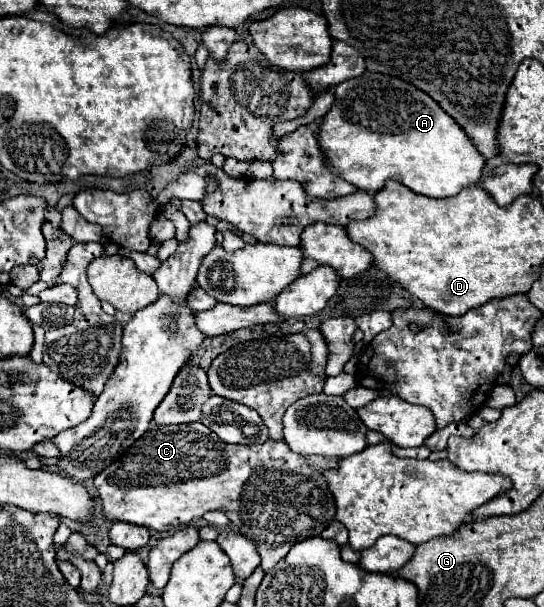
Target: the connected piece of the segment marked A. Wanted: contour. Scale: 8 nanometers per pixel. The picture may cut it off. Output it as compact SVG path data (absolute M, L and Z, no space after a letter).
M364 72L362 76L346 80L334 88L334 104L322 118L318 144L328 164L338 170L340 178L370 194L382 190L386 180L396 180L416 194L428 198L450 198L462 188L476 184L484 168L484 158L470 144L464 130L428 94L422 94L422 90L398 78L372 72Z

